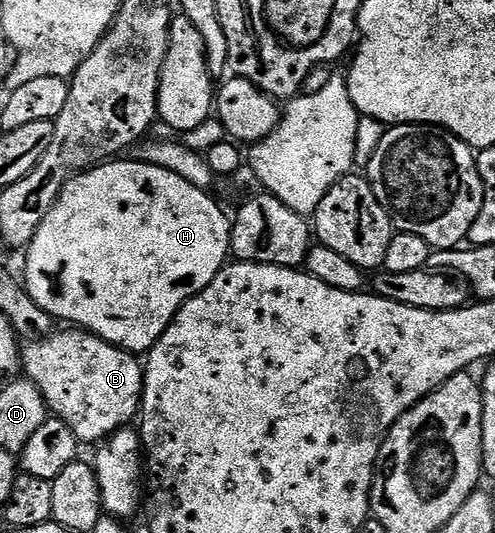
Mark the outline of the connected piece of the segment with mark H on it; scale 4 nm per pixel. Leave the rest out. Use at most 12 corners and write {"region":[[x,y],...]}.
{"region":[[165,167],[75,174],[25,250],[37,307],[136,355],[228,264]]}

